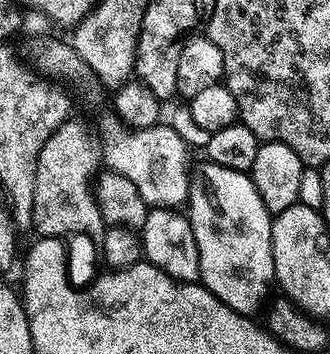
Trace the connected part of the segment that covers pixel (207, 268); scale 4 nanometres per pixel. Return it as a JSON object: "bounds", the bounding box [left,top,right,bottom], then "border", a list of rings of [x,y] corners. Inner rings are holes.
{"bounds":[187,163,274,316],"border":[[[205,163],[201,174],[196,174],[191,185],[191,196],[187,202],[187,216],[191,223],[191,231],[195,231],[195,243],[199,247],[200,282],[205,289],[216,295],[221,302],[227,303],[237,314],[252,316],[261,303],[264,304],[270,285],[274,282],[274,255],[271,247],[271,227],[273,217],[268,207],[259,199],[259,191],[255,191],[255,183],[249,173],[231,171],[227,167],[219,167]]]}

